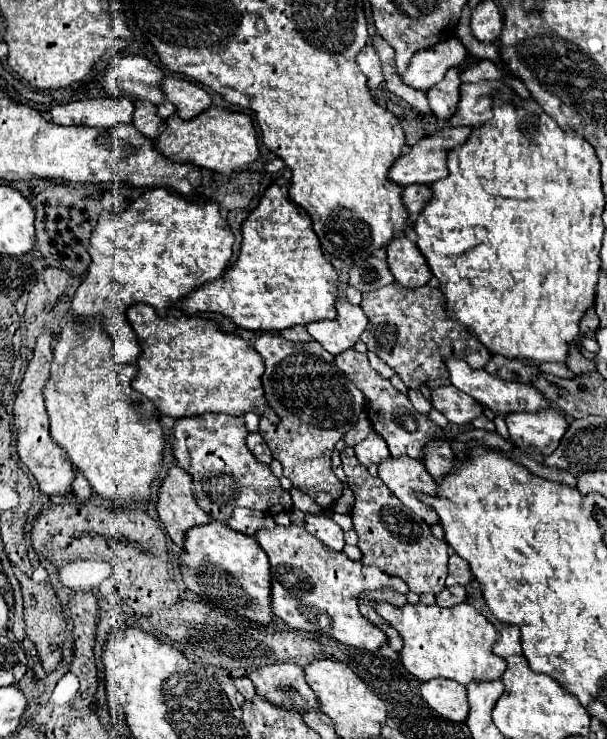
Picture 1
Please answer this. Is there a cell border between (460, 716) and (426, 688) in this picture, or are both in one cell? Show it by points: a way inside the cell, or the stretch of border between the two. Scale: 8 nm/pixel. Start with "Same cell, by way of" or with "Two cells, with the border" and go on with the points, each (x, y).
Same cell, by way of (439, 705)

